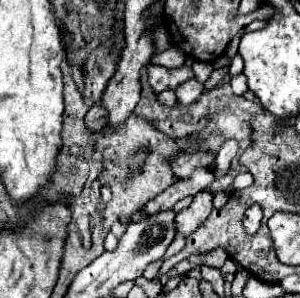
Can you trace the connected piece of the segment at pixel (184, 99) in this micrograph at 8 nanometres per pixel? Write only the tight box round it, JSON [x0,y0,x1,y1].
[176,79,204,105]

